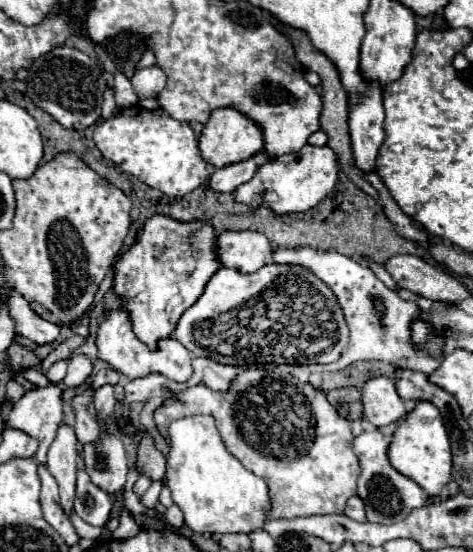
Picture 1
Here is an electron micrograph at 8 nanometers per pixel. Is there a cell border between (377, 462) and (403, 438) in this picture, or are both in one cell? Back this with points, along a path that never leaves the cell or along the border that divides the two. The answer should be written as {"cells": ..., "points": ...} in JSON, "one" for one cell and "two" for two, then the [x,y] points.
{"cells":"two","points":[[389,439],[390,444],[387,456],[391,466],[397,472],[403,474],[403,476],[419,484],[429,497]]}

